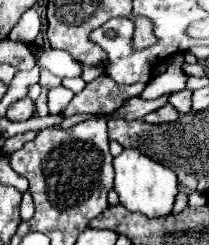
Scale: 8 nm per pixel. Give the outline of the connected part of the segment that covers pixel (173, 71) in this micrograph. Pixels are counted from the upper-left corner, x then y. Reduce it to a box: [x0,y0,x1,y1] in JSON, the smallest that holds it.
[140,58,188,100]

